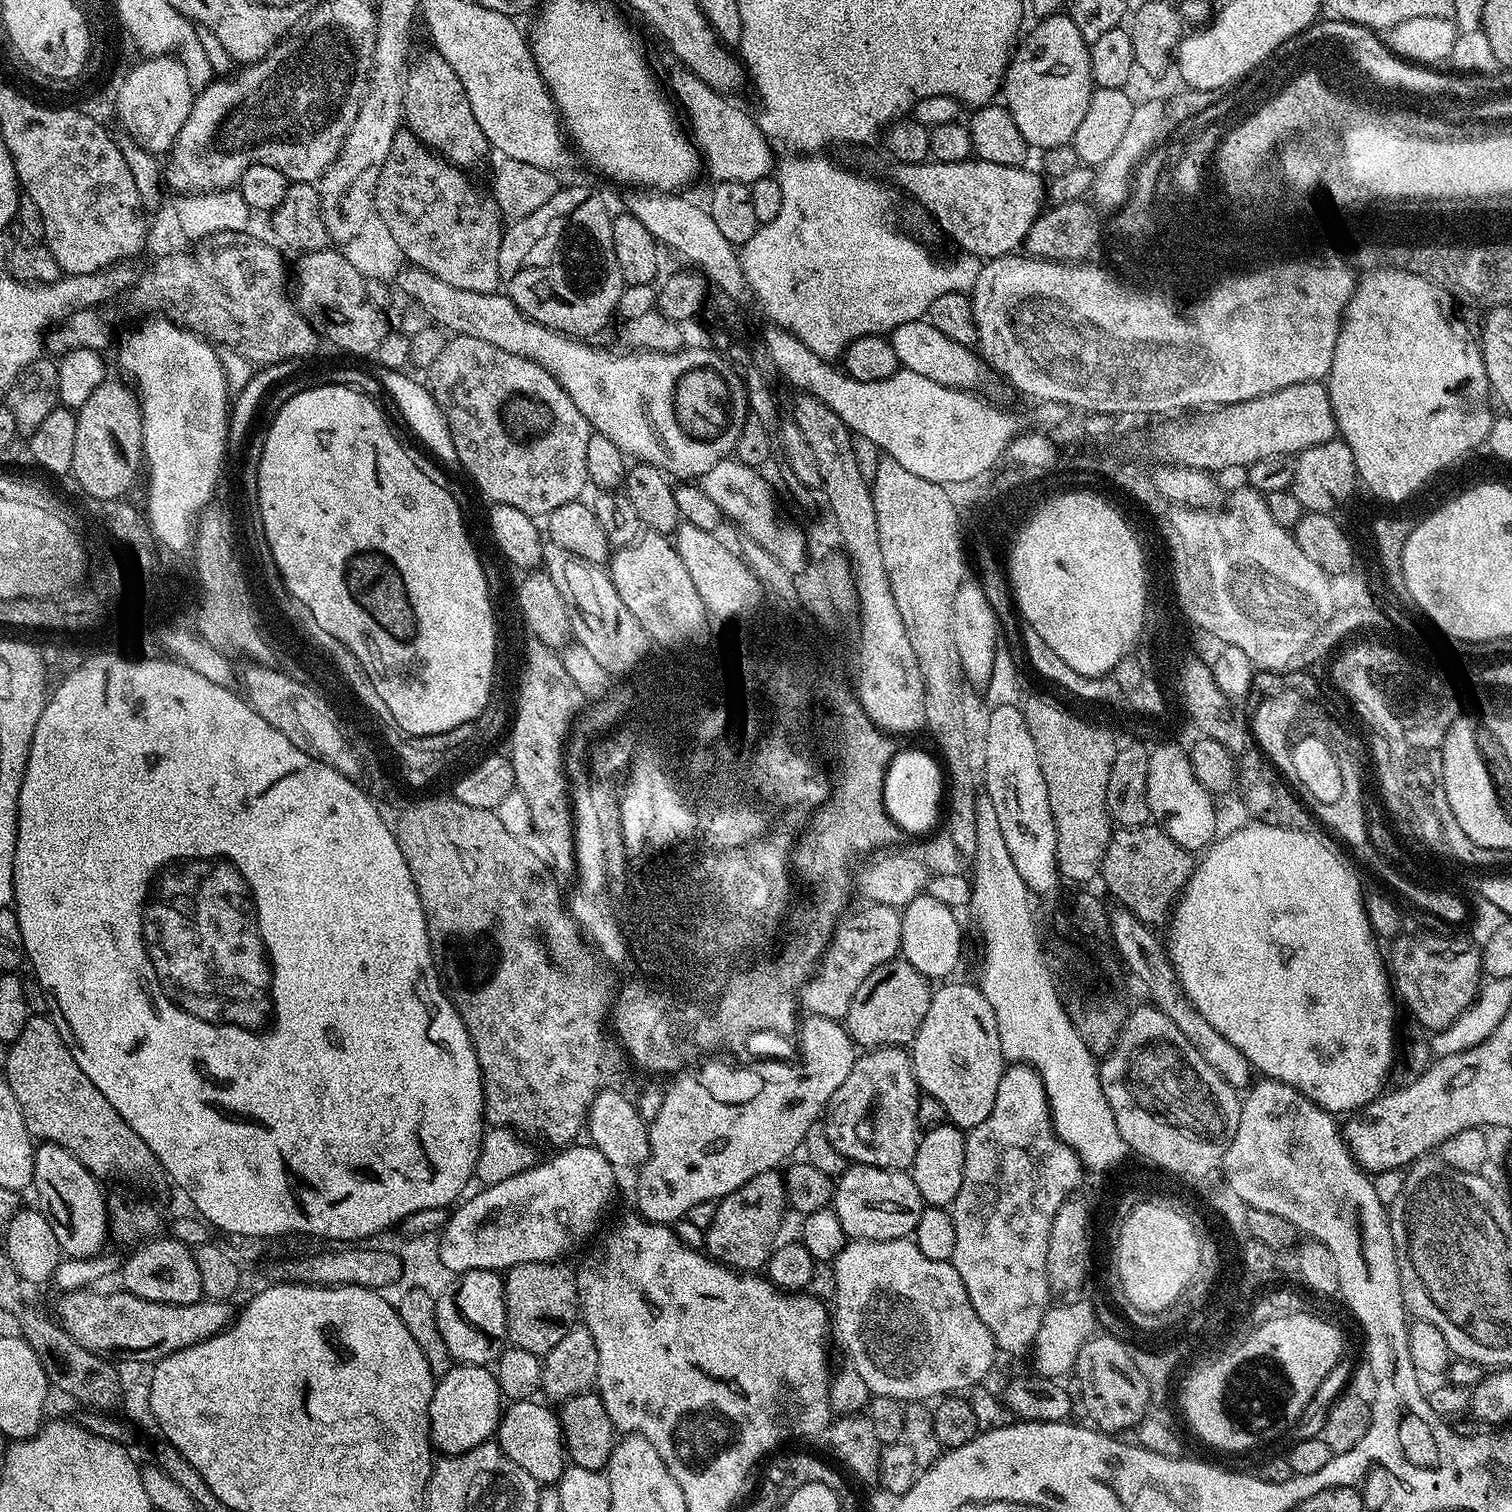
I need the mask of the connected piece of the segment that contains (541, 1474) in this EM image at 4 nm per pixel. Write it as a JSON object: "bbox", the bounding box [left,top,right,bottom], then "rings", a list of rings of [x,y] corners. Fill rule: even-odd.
{"bbox":[494,1399,566,1486],"rings":[[[539,1399],[517,1400],[509,1403],[503,1409],[500,1425],[496,1428],[494,1437],[495,1443],[500,1445],[500,1449],[510,1458],[510,1462],[518,1462],[530,1478],[534,1478],[541,1486],[552,1486],[560,1481],[566,1467],[566,1453],[564,1451],[564,1435],[560,1429],[560,1417],[555,1411],[547,1408],[547,1403],[539,1404]]]}

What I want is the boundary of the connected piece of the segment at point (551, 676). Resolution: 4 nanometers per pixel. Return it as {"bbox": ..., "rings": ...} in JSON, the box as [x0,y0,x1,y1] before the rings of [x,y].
{"bbox":[510,642,586,877],"rings":[[[535,642],[529,644],[529,648],[524,652],[524,673],[520,676],[520,697],[518,697],[517,700],[515,697],[514,715],[510,720],[510,735],[512,734],[512,757],[510,756],[510,763],[514,770],[514,778],[516,779],[515,789],[526,798],[527,805],[530,806],[530,822],[532,823],[531,835],[533,837],[536,836],[537,842],[548,851],[546,860],[550,865],[551,871],[555,873],[557,877],[568,875],[571,877],[573,873],[577,871],[576,846],[573,840],[573,805],[570,803],[568,777],[565,775],[564,754],[565,743],[569,736],[569,729],[573,721],[576,720],[578,713],[585,707],[586,697],[582,690],[578,690],[578,686],[574,686],[574,678],[570,678],[570,674],[566,674],[566,666],[564,665],[563,659],[561,659],[553,649],[546,647],[544,644],[537,644]]]}

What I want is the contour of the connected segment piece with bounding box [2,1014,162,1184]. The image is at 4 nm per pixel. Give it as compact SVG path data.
M29 1015L22 1034L9 1047L2 1072L18 1098L28 1133L37 1141L70 1150L97 1178L113 1176L132 1184L156 1184L160 1176L162 1180L160 1163L150 1146L106 1102L106 1094L82 1074L78 1062L74 1062L74 1054L70 1054L66 1042L62 1042L62 1034L58 1034L47 1015Z

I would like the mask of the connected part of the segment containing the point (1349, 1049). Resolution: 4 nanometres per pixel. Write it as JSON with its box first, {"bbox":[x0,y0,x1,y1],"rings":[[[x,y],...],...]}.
{"bbox":[1166,823,1398,1113],"rings":[[[1248,823],[1252,824],[1245,828],[1236,828],[1225,836],[1223,833],[1219,839],[1208,845],[1203,855],[1195,861],[1192,877],[1186,882],[1184,891],[1180,893],[1170,913],[1166,948],[1170,953],[1177,980],[1197,1012],[1214,1026],[1214,1030],[1222,1038],[1228,1039],[1242,1052],[1261,1077],[1294,1086],[1294,1090],[1298,1090],[1318,1107],[1330,1113],[1355,1113],[1385,1091],[1384,1079],[1392,1068],[1392,1059],[1395,1056],[1397,1059],[1398,1056],[1398,1044],[1395,1044],[1397,1001],[1394,999],[1394,988],[1390,983],[1385,957],[1384,960],[1380,957],[1380,948],[1376,945],[1378,937],[1372,931],[1368,916],[1364,913],[1365,893],[1360,893],[1360,884],[1352,877],[1351,870],[1318,837],[1307,836],[1306,833],[1299,832],[1301,829],[1296,826]]]}

